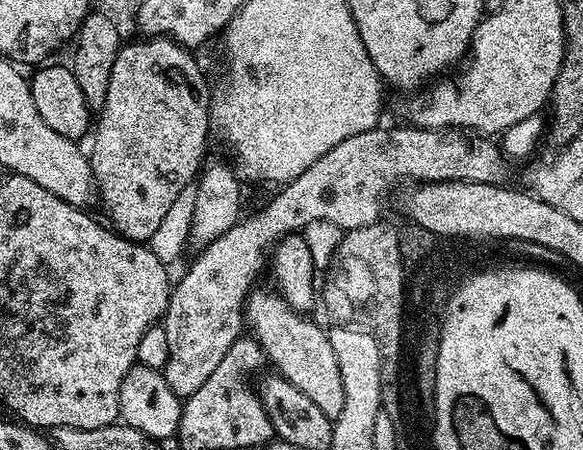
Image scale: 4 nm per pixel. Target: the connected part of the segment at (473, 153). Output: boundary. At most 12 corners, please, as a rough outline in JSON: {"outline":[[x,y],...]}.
{"outline":[[377,125],[203,247],[162,319],[166,384],[206,384],[266,251],[381,221],[395,182],[503,183],[491,137]]}

